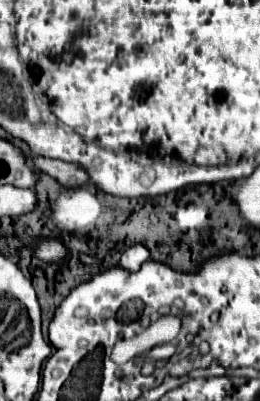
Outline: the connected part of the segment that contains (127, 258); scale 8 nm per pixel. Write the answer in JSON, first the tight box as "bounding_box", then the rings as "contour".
{"bounding_box":[118,244,150,272],"contour":[[[136,244],[136,246],[128,248],[128,250],[122,254],[118,266],[124,268],[124,270],[128,270],[128,272],[136,272],[136,270],[148,260],[148,256],[150,256],[150,252],[148,252],[144,246]]]}

